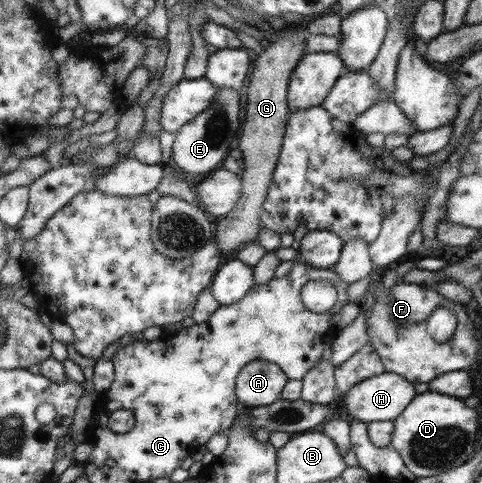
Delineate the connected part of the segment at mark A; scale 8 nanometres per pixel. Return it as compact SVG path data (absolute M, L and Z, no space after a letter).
M255 360L252 363L245 364L236 378L237 402L240 407L244 408L268 406L281 398L281 391L285 388L288 380L289 377L285 375L283 370L270 361Z

